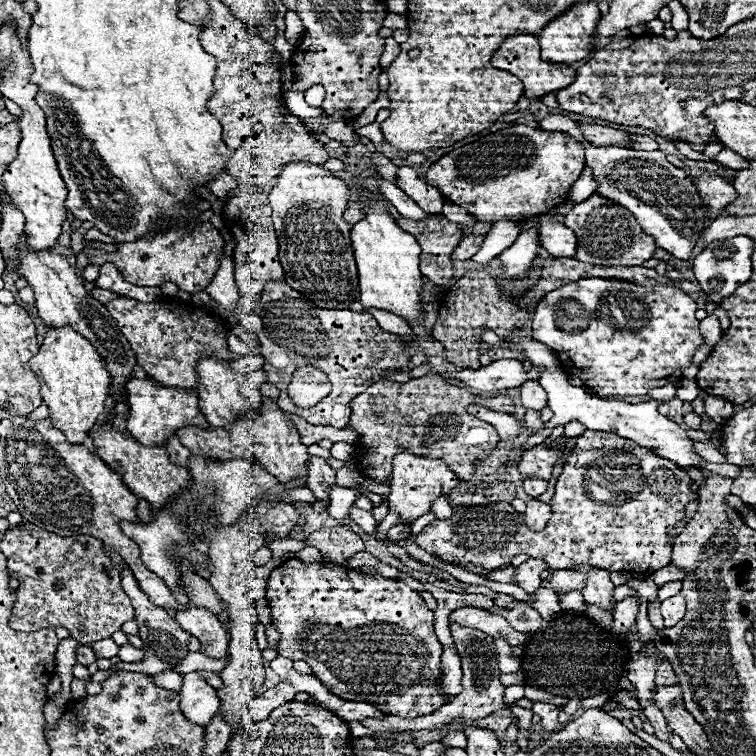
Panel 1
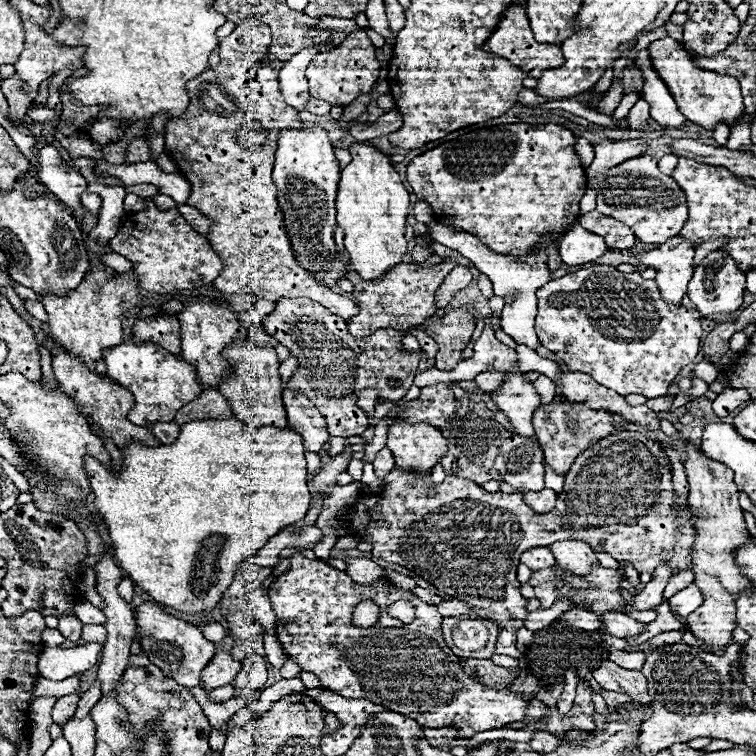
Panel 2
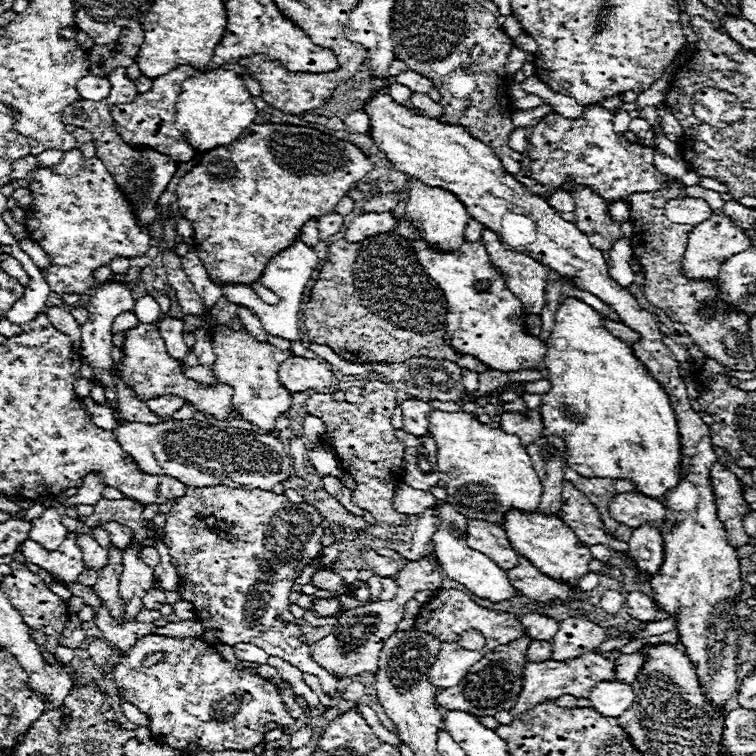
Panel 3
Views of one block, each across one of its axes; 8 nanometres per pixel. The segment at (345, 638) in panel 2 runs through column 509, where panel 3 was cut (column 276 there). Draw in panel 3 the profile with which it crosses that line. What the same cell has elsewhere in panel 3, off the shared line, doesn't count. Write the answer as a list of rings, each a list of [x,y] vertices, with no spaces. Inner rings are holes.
[[[158,634],[140,638],[116,664],[114,682],[124,700],[150,718],[148,728],[152,740],[176,750],[184,750],[188,742],[196,742],[210,752],[248,750],[260,744],[260,724],[276,722],[278,726],[292,726],[296,722],[272,682],[252,670],[236,668],[202,638],[170,638]],[[156,652],[164,652],[166,658],[150,668],[138,668],[146,656]]]

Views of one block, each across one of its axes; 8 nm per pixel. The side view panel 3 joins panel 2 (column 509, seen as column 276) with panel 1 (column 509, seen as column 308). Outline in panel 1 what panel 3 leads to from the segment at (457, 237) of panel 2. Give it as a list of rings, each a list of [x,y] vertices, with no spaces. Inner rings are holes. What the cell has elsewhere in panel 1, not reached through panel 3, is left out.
[[[534,226],[532,230],[522,232],[516,242],[506,248],[498,258],[504,264],[506,270],[506,280],[516,280],[522,278],[530,268],[532,268],[532,260],[538,252],[538,226]]]

